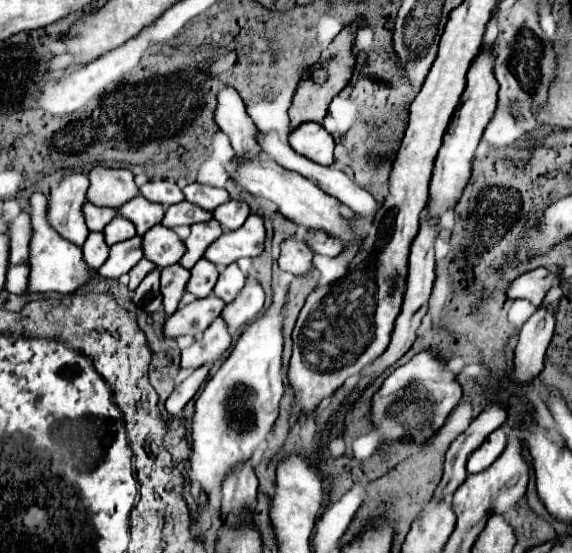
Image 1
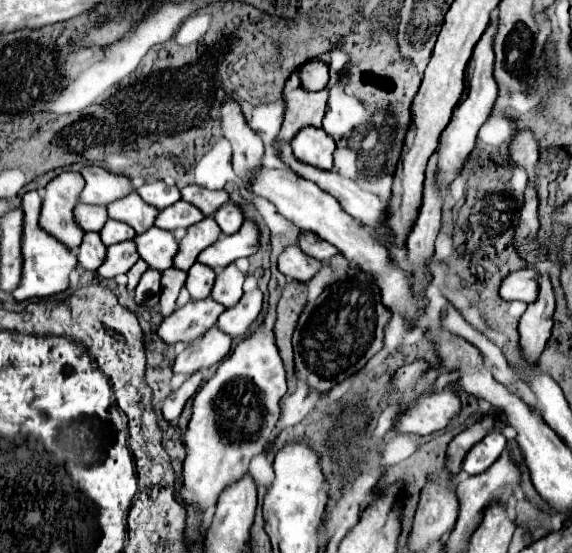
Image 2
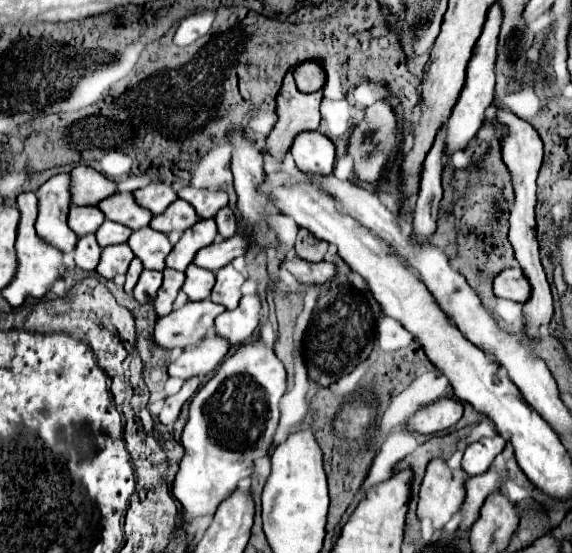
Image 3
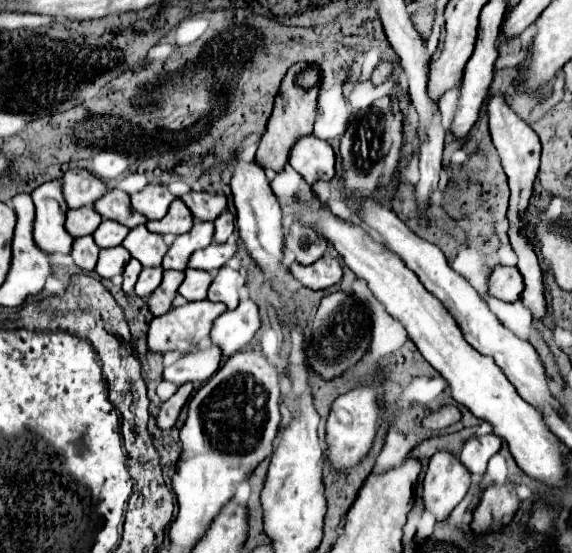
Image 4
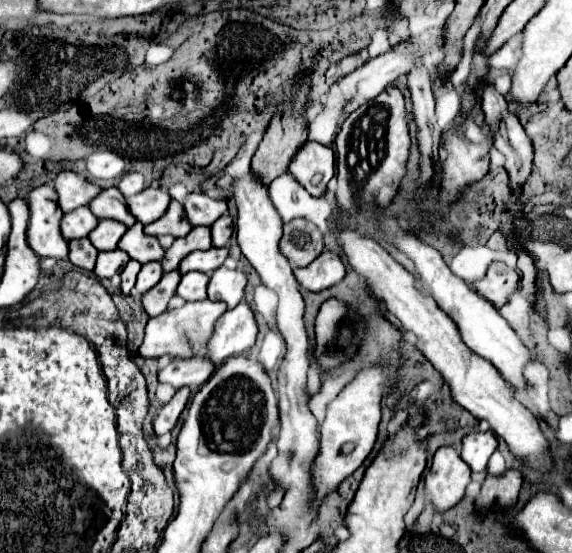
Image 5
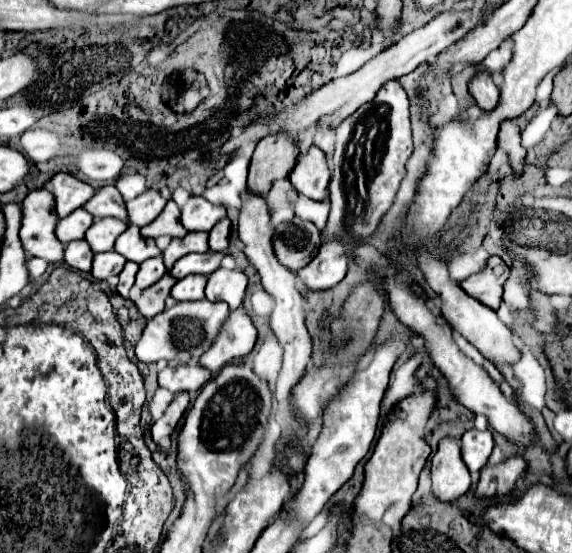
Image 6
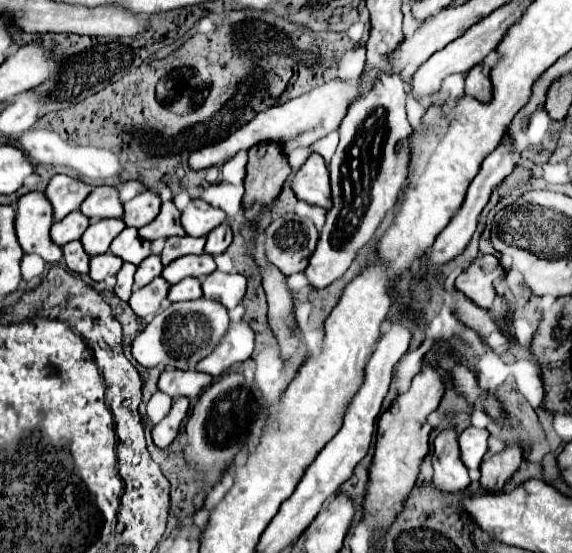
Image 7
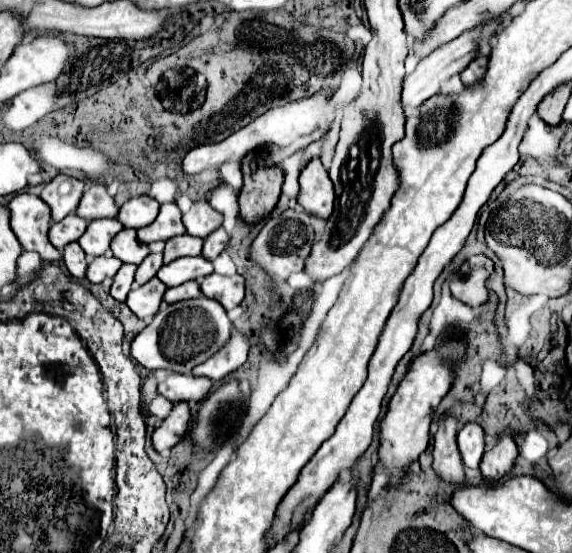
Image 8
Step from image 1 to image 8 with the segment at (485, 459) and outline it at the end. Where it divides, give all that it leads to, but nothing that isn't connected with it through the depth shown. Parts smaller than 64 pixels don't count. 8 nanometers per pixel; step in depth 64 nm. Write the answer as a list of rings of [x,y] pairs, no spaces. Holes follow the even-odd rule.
[[[466,424],[458,432],[458,448],[468,468],[478,468],[484,454],[484,430],[478,424]]]

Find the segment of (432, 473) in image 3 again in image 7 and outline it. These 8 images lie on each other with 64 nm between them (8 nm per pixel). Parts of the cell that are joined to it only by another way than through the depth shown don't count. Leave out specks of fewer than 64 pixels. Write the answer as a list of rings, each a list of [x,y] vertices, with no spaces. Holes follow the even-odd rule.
[[[446,430],[436,438],[432,466],[434,466],[432,484],[440,492],[452,494],[452,492],[462,492],[468,488],[470,476],[464,462],[460,460],[458,434],[454,430]]]

